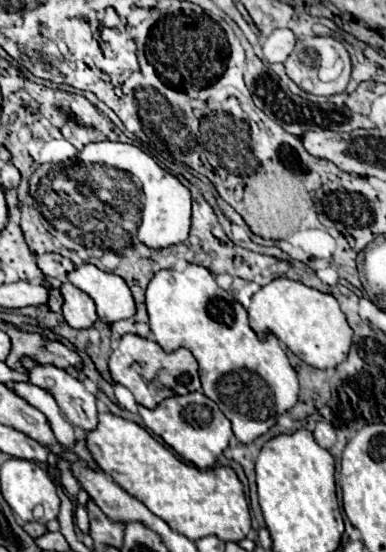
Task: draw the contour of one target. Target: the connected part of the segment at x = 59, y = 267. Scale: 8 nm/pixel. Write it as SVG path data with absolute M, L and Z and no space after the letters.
M36 253L34 261L46 277L56 277L56 279L64 279L64 275L74 267L72 261L64 259L60 253Z

